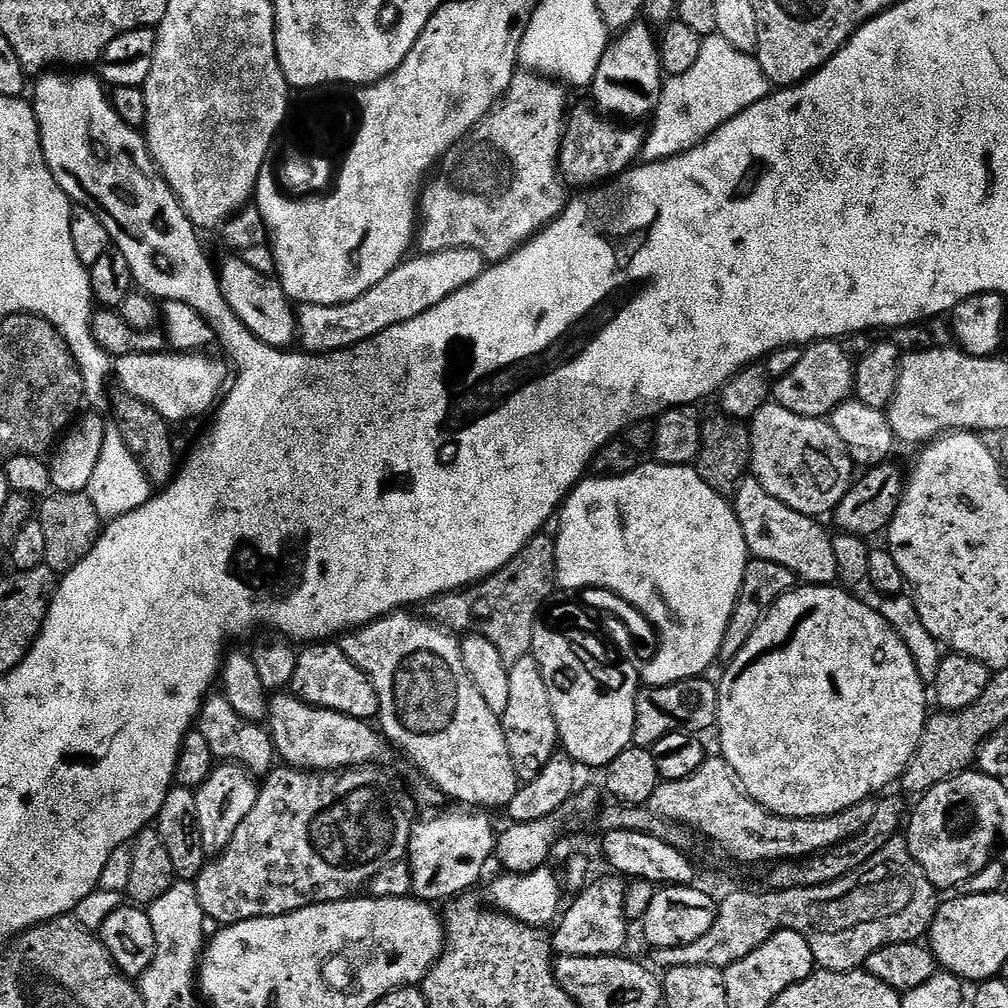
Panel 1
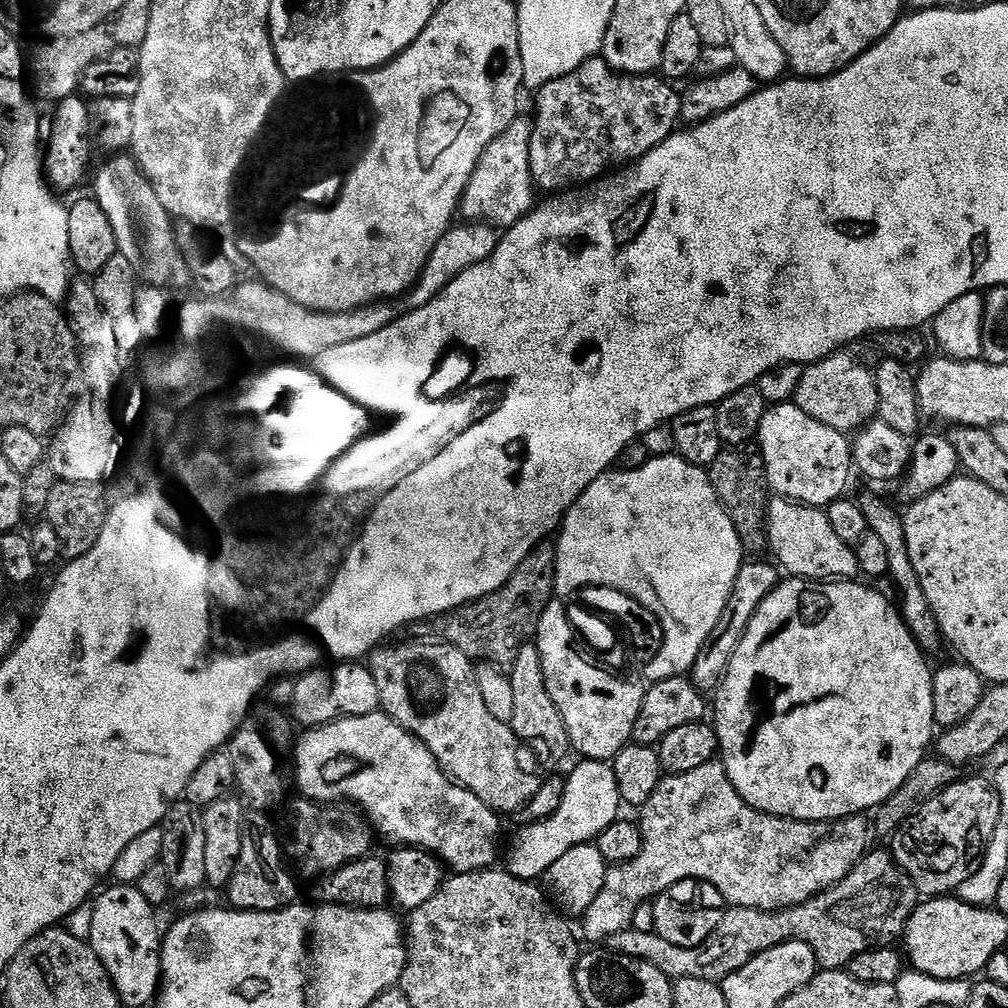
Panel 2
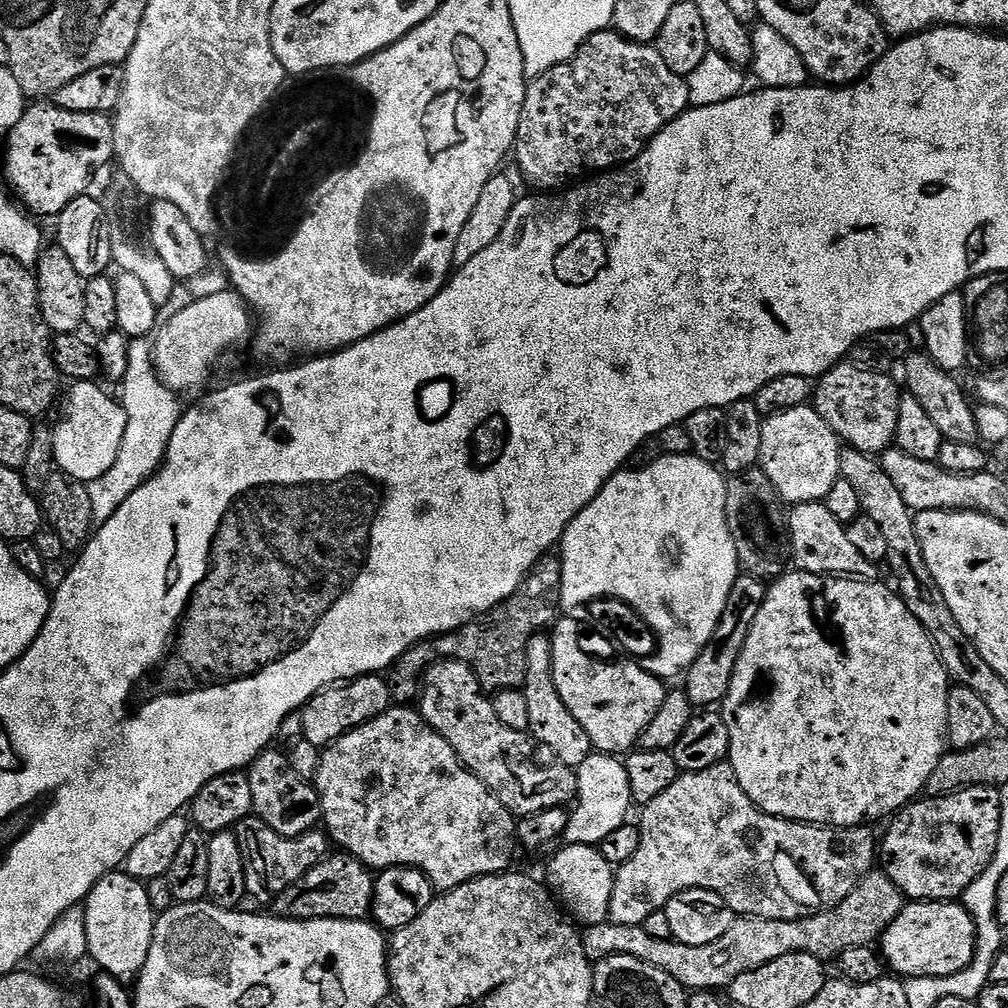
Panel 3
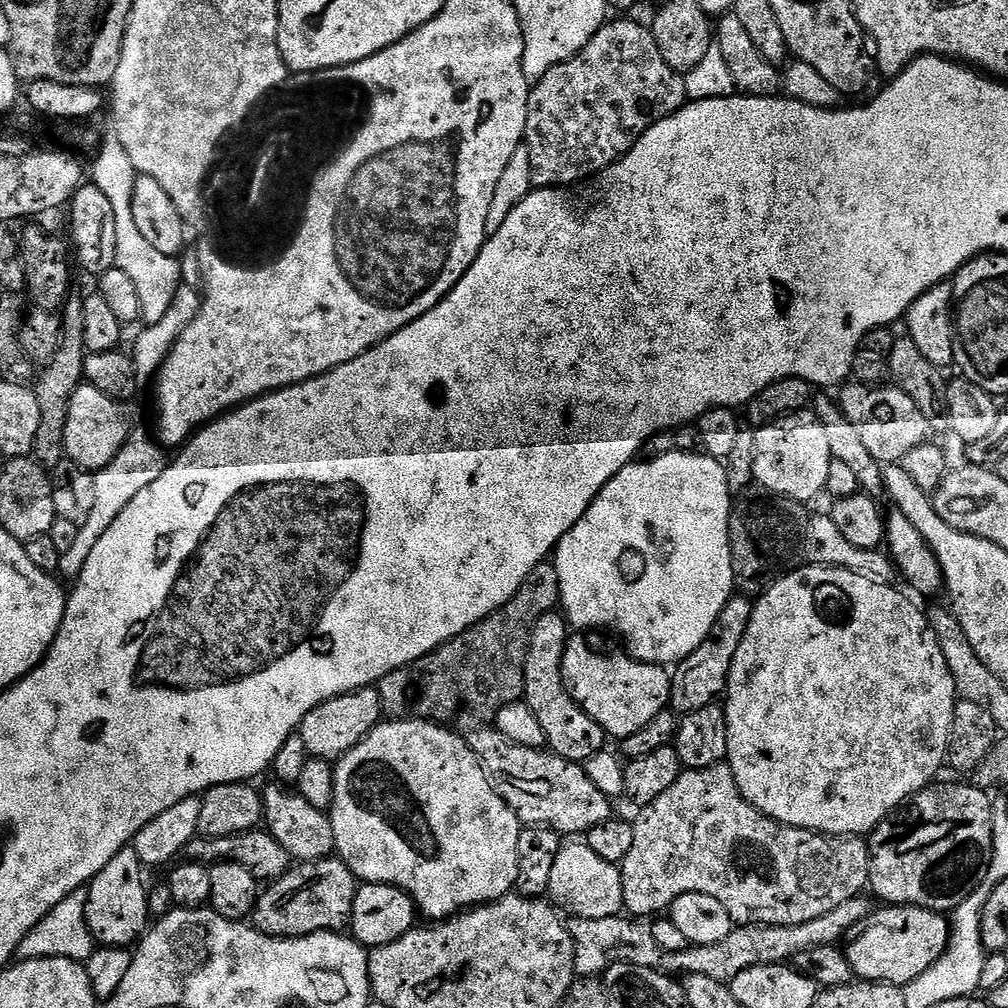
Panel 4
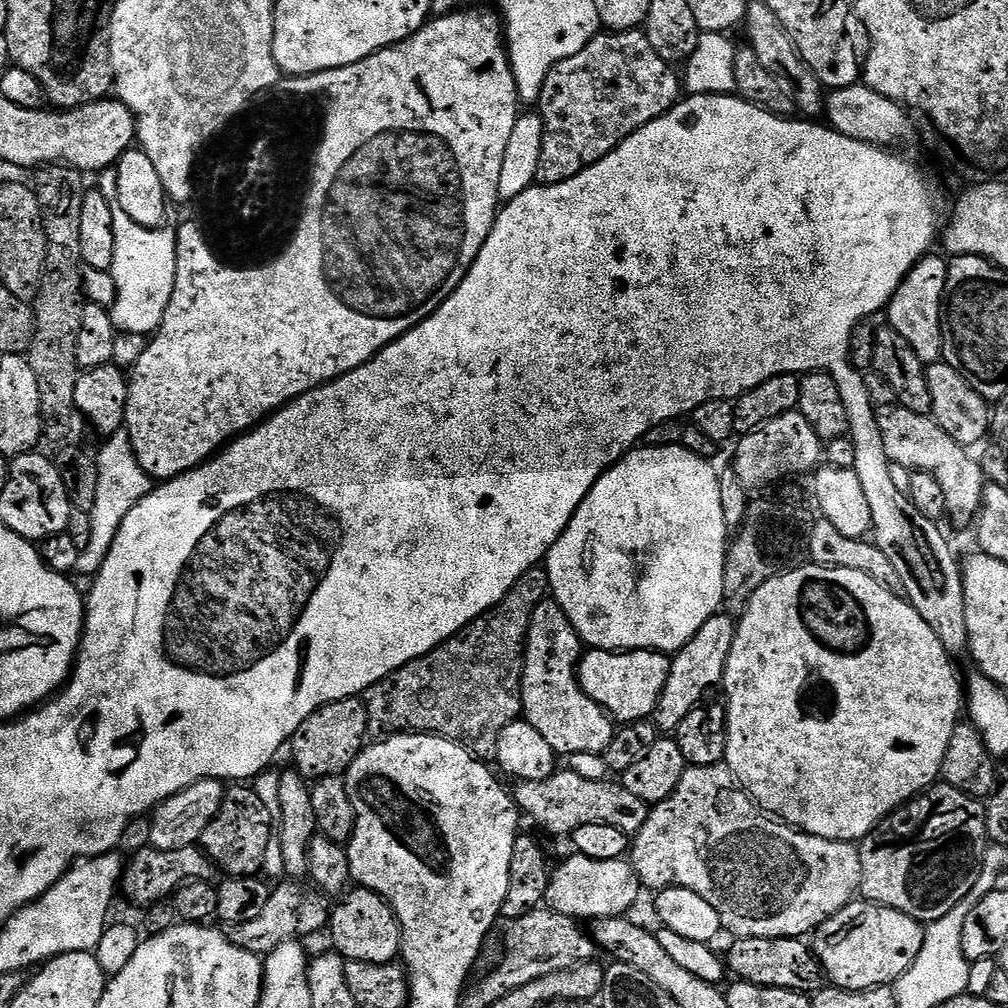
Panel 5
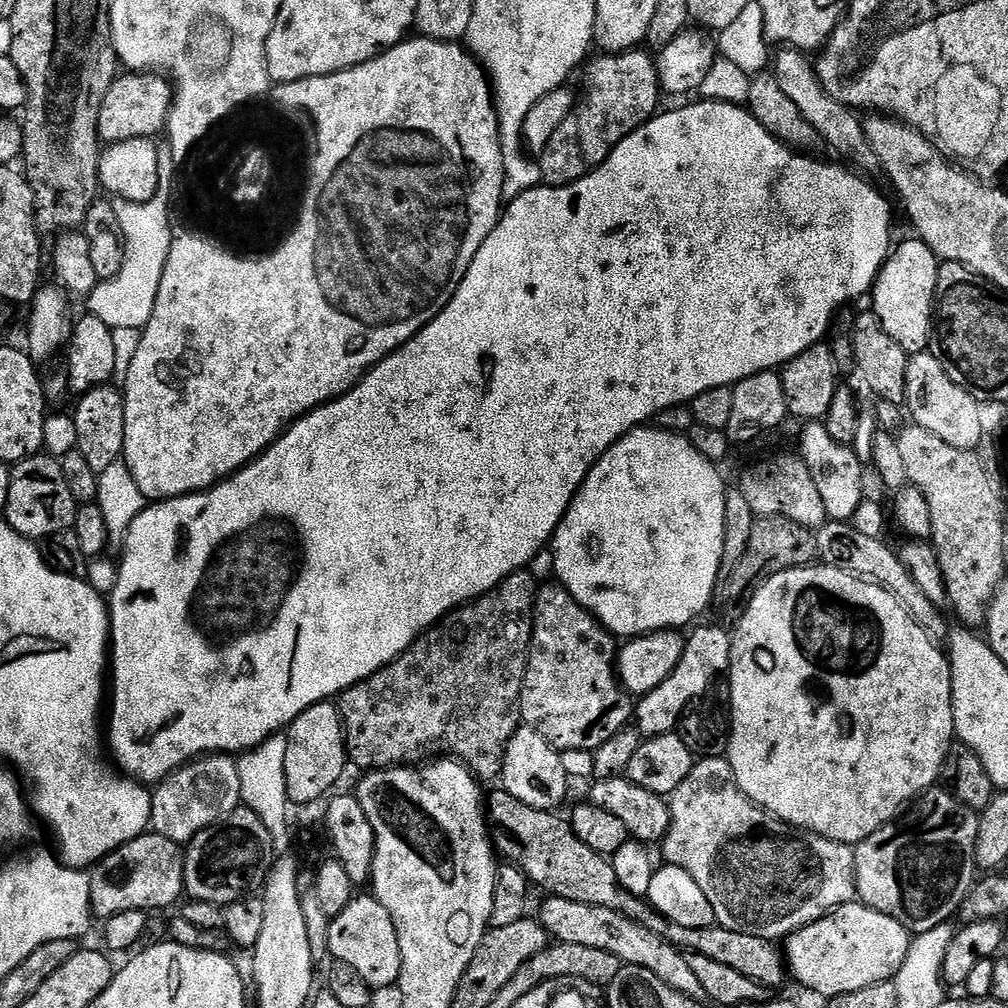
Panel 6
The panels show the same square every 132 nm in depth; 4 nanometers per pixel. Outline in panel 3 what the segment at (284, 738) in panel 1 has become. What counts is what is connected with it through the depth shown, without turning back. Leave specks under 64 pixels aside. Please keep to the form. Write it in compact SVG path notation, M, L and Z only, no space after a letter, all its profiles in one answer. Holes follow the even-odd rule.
M393 706L383 712L378 718L366 722L362 727L348 732L335 744L329 744L323 749L320 758L320 768L314 777L316 792L320 796L323 812L322 824L330 837L331 843L347 855L354 856L365 864L369 870L383 870L386 868L417 868L430 878L433 889L447 890L457 888L479 876L497 876L499 872L509 871L512 860L512 851L518 848L516 839L517 817L508 811L506 806L471 772L456 756L456 751L425 722L419 711L408 706Z

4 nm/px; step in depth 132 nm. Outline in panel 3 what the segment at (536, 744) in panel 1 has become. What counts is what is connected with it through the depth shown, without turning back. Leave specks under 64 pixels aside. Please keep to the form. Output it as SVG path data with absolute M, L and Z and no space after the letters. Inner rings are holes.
M537 634L530 638L526 650L526 682L522 691L530 709L528 732L533 741L537 745L545 744L556 755L555 763L577 770L594 749L590 734L586 734L586 730L582 730L582 722L566 710L566 702L562 702L562 694L558 694L558 686L554 686L551 635Z

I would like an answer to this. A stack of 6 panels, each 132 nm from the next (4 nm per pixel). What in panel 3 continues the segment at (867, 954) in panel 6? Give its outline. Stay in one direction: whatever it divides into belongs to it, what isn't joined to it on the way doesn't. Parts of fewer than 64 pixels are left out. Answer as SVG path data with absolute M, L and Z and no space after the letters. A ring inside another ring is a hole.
M908 902L890 922L882 937L884 963L900 978L934 979L953 976L970 962L976 953L976 927L960 902Z

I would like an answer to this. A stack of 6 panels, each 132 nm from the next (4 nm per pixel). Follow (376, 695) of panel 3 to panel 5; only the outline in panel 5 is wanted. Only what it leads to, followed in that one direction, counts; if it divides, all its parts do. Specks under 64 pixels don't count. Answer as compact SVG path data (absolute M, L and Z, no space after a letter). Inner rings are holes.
M363 699L336 700L332 704L322 706L314 714L310 714L310 718L306 718L302 722L302 726L298 726L298 730L291 738L290 749L292 748L292 760L296 763L295 771L308 782L319 782L328 776L343 777L361 748L365 747L364 736L368 735L368 719Z

